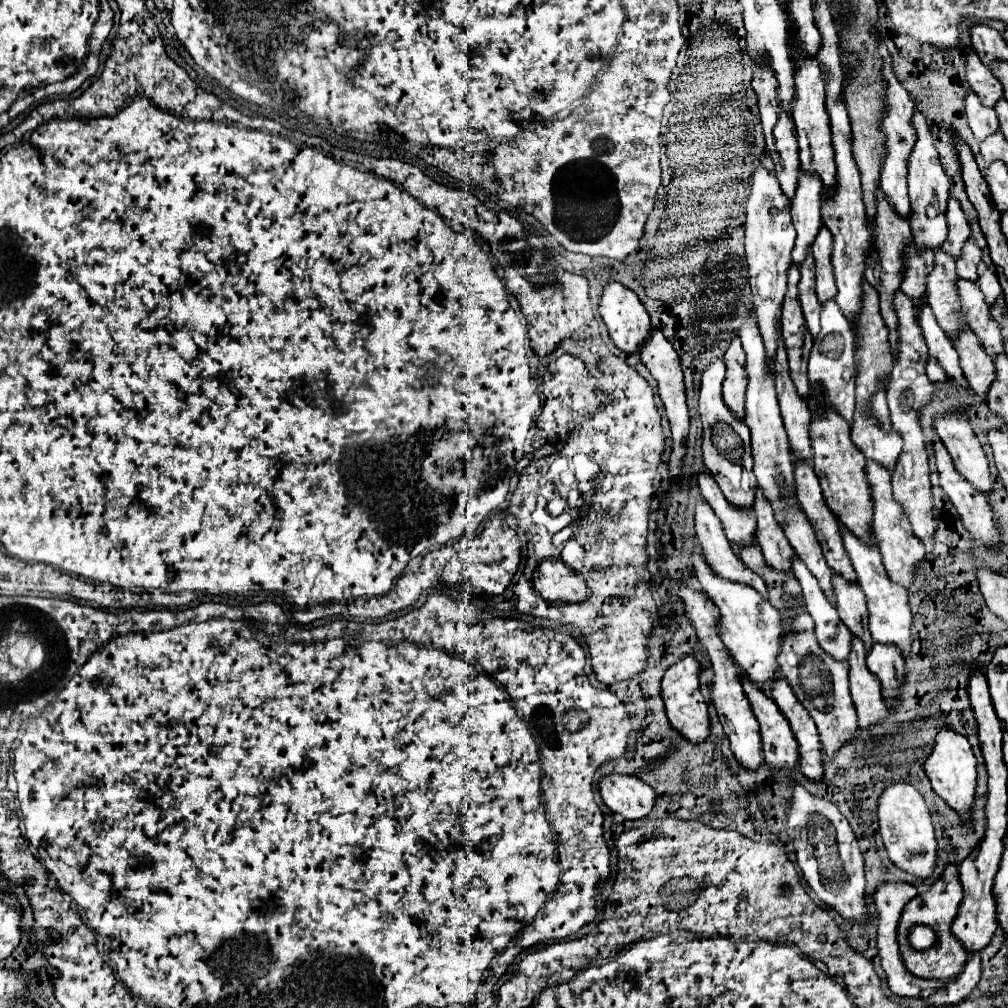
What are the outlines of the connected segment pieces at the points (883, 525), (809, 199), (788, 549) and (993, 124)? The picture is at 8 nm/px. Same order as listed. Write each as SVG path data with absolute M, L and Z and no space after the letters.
M874 460L866 462L866 474L872 484L872 498L874 498L874 536L876 536L876 542L880 544L880 554L882 554L884 566L886 566L892 582L910 590L912 580L914 580L914 570L926 558L924 546L914 536L912 526L908 524L908 518L904 516L904 508L900 508L900 504L896 504L896 500L892 500L892 474L886 468L882 468L880 464L876 464Z
M800 172L800 184L798 184L796 196L792 200L792 222L798 232L796 246L792 250L792 260L796 266L800 266L804 262L804 256L808 254L810 244L822 226L820 192L822 192L820 178Z
M760 490L756 492L754 512L758 518L756 540L762 548L764 560L768 560L770 568L780 568L780 572L792 572L792 556L796 556L794 548L788 544L788 538L784 536L782 526L776 524L776 518L772 514L772 506L762 496Z
M970 92L966 98L966 118L978 142L988 138L992 132L998 132L998 116L994 108L982 106L974 92Z

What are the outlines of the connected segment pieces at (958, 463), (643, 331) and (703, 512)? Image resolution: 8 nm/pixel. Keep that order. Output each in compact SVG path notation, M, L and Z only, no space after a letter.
M966 414L936 416L936 434L952 456L954 468L964 476L964 480L968 480L984 496L994 492L988 458L970 422L966 420Z
M610 282L604 288L600 316L608 326L614 346L626 354L638 354L646 338L650 338L652 324L644 304L632 290L618 282Z
M706 502L696 504L694 522L696 522L696 536L708 566L720 578L738 584L748 584L766 598L768 590L764 580L758 574L754 574L750 568L746 568L744 562L734 554L732 544L728 542L724 530L720 528L720 520L716 520L716 514L712 512L712 508L708 508Z

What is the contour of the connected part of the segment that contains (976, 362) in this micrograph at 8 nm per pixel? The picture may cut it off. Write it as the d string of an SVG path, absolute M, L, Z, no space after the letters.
M972 330L960 332L956 340L956 352L960 354L960 368L970 382L970 388L980 396L982 402L986 402L984 396L988 394L988 388L996 376L992 358L984 352Z

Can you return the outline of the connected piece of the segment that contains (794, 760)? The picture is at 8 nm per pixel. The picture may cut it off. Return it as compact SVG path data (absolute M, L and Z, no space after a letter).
M742 676L744 692L750 700L752 712L760 722L760 734L764 744L764 762L772 770L796 768L798 766L798 742L790 730L788 720L780 712L774 700L756 688L746 676Z

